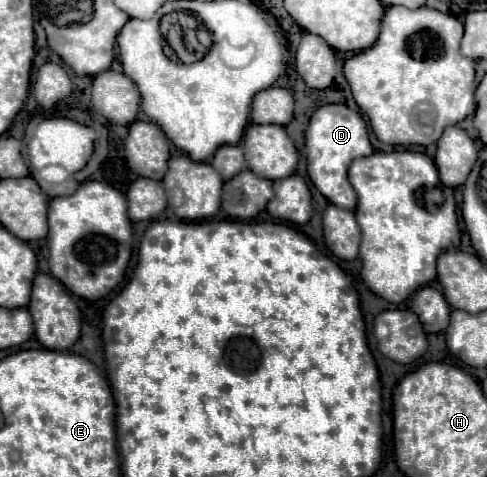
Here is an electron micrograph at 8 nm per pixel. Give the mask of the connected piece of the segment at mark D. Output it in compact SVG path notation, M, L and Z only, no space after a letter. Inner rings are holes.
M323 105L319 107L307 125L307 163L309 177L317 191L325 195L333 205L353 211L357 205L357 195L347 179L347 167L357 157L367 157L373 153L373 147L367 137L365 121L357 111L351 111L347 105Z

